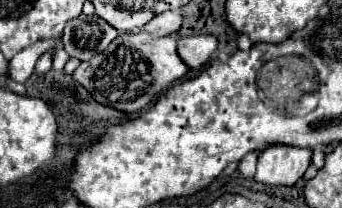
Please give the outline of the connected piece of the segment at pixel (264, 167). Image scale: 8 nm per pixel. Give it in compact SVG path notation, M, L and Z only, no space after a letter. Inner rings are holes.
M268 145L260 153L254 179L266 185L294 185L306 173L310 161L312 149Z

